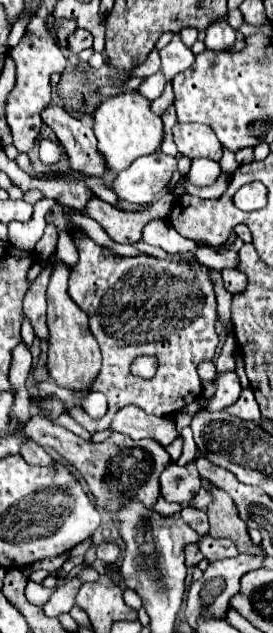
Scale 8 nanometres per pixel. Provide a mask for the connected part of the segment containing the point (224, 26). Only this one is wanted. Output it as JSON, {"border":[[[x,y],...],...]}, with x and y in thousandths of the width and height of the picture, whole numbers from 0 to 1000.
{"border":[[[810,28],[758,44],[758,57],[751,57],[758,79],[839,82],[853,70],[861,70],[861,47],[832,38],[832,28]]]}

